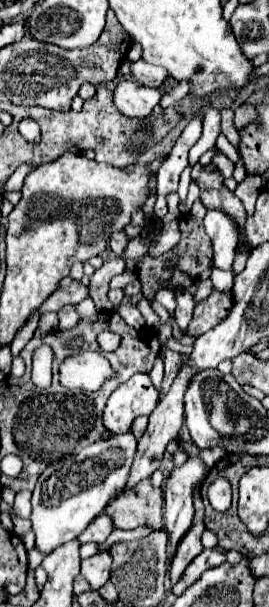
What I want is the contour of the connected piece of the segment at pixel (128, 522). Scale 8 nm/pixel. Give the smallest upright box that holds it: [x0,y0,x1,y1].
[106,478,162,530]

